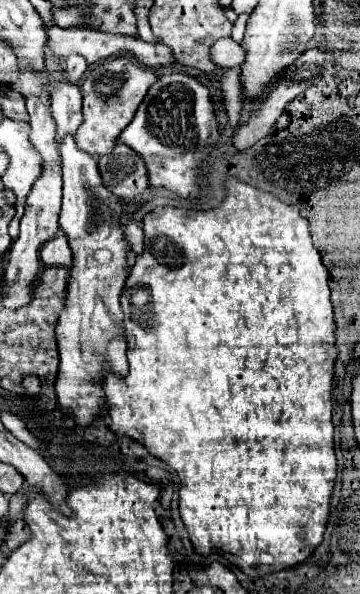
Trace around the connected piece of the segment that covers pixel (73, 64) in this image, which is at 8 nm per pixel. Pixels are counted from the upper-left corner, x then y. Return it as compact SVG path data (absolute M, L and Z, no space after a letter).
M80 55L66 57L66 77L68 77L68 81L72 81L72 85L78 85L82 81L82 75L86 69L88 69L88 65L86 65L84 57L80 57Z

